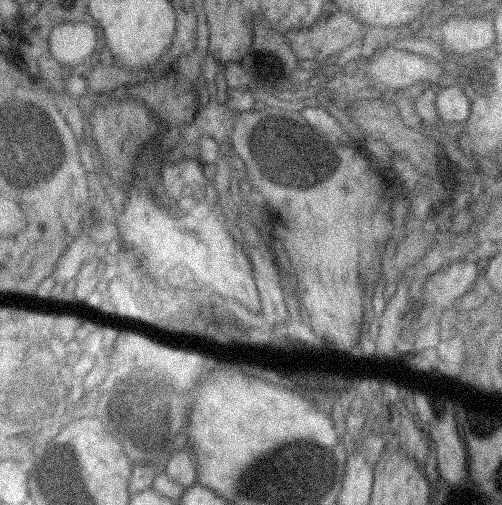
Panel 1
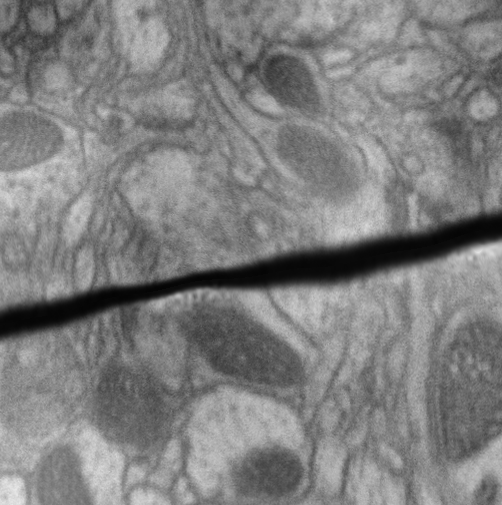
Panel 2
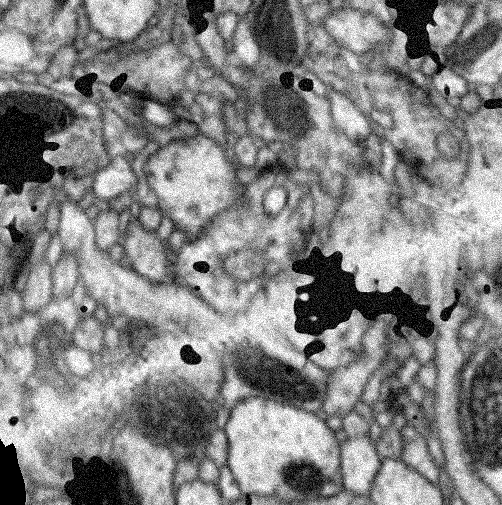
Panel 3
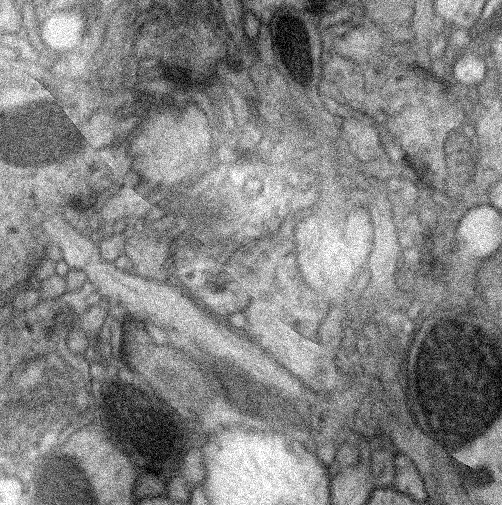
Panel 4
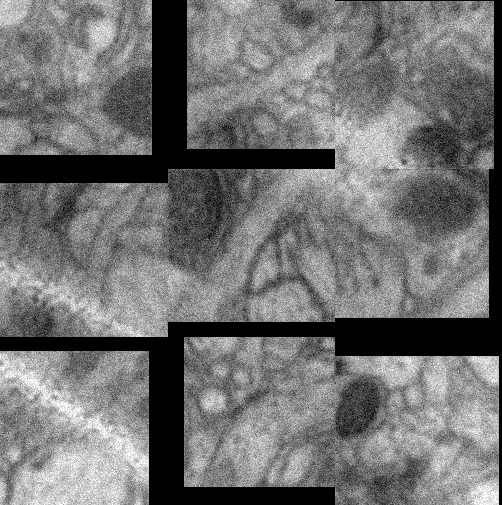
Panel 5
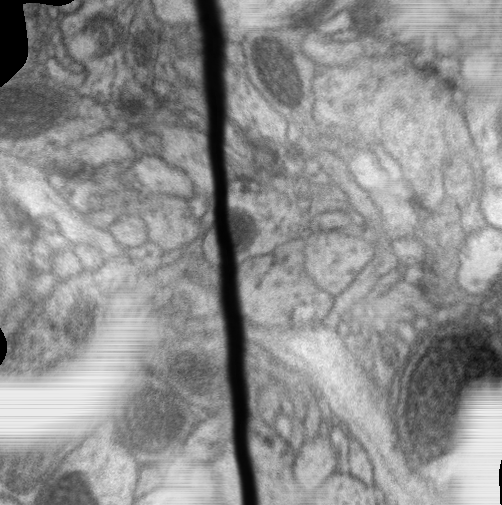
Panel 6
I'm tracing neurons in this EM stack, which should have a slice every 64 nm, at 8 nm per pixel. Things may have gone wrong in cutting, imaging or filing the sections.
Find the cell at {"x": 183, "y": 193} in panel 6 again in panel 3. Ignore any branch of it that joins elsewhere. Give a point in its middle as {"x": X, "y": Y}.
{"x": 122, "y": 178}

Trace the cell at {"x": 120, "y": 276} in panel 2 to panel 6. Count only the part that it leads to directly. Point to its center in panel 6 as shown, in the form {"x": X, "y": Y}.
{"x": 174, "y": 225}

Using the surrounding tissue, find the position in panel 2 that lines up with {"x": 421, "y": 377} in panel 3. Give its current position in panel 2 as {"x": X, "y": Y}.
{"x": 394, "y": 346}

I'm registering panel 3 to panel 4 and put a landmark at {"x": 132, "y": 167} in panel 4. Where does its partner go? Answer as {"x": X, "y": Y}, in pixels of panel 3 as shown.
{"x": 149, "y": 184}

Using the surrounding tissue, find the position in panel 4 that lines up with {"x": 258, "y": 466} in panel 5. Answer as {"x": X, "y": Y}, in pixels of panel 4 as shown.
{"x": 414, "y": 141}

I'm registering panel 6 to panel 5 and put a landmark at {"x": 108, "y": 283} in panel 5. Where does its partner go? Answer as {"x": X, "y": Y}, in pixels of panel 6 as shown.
{"x": 368, "y": 250}

